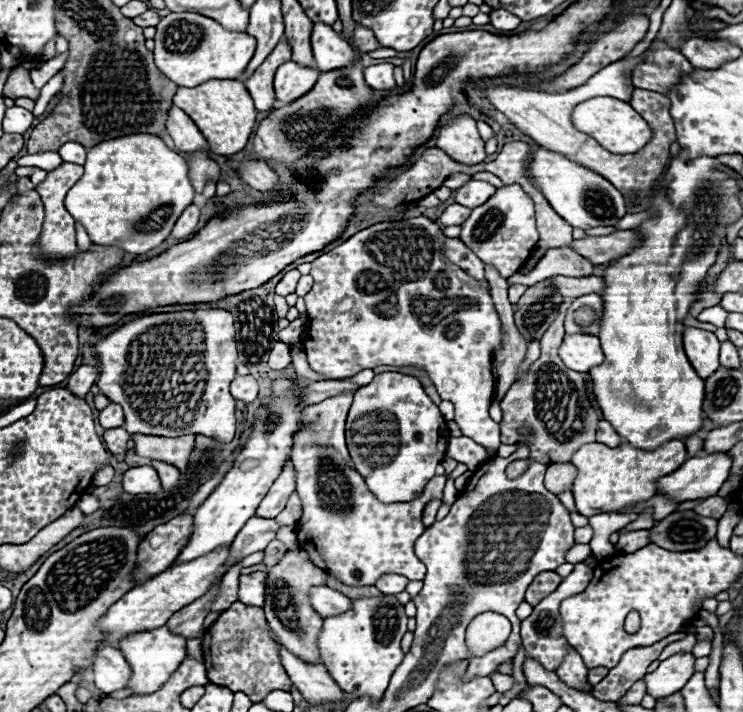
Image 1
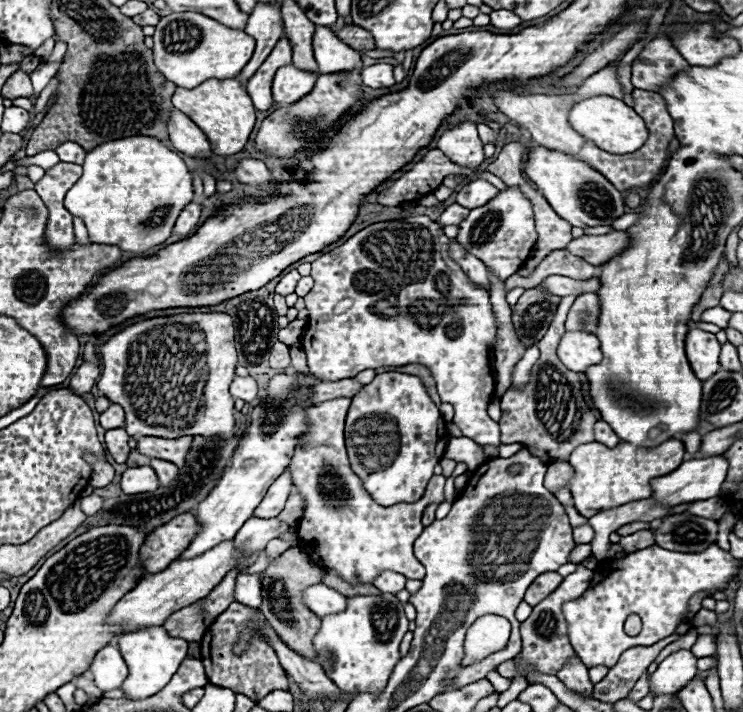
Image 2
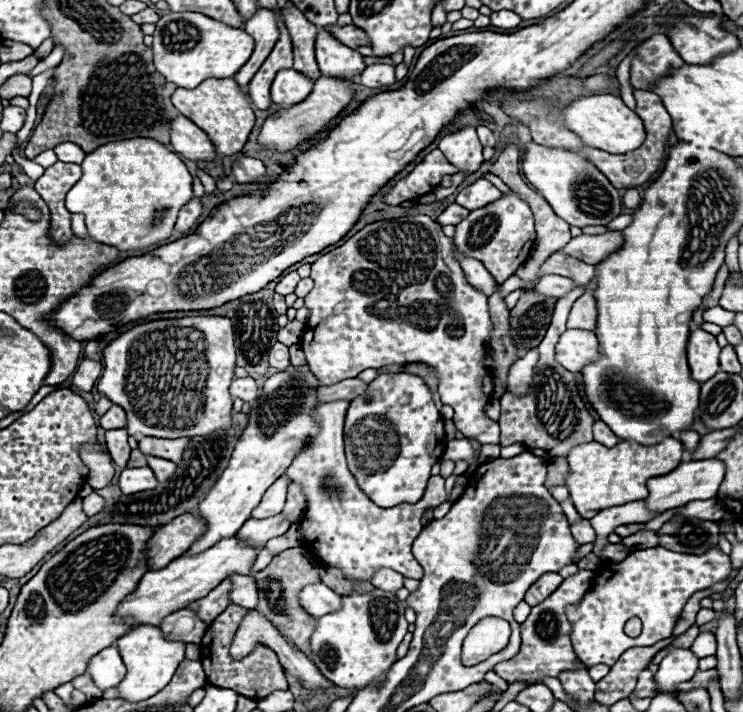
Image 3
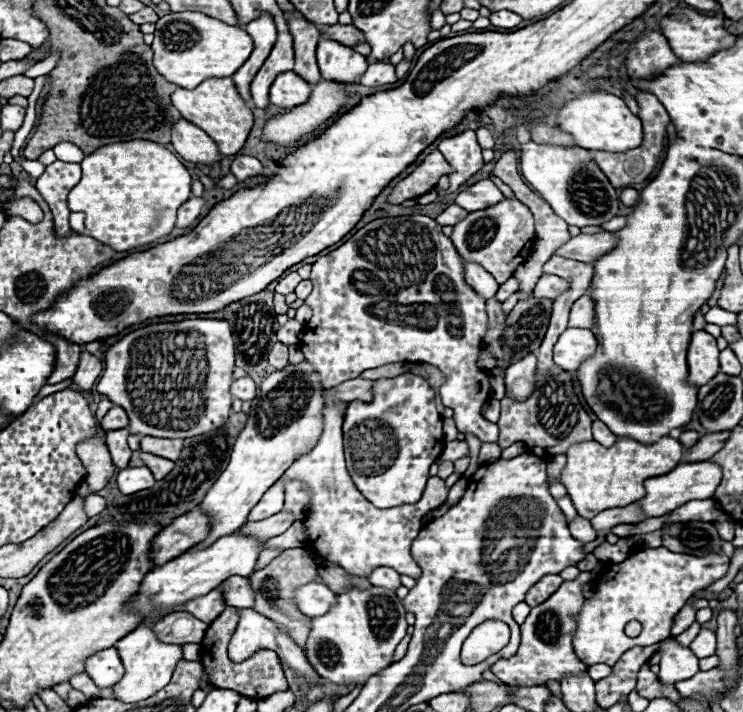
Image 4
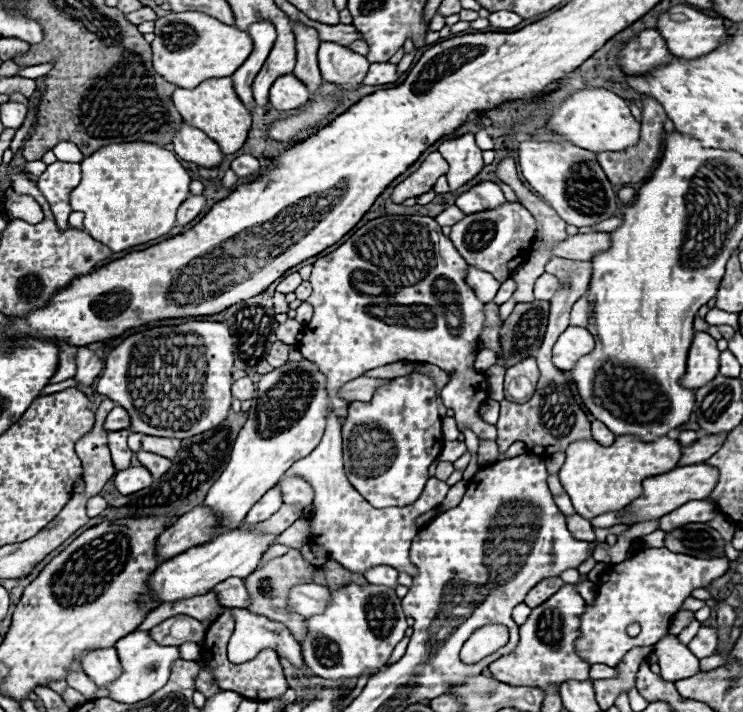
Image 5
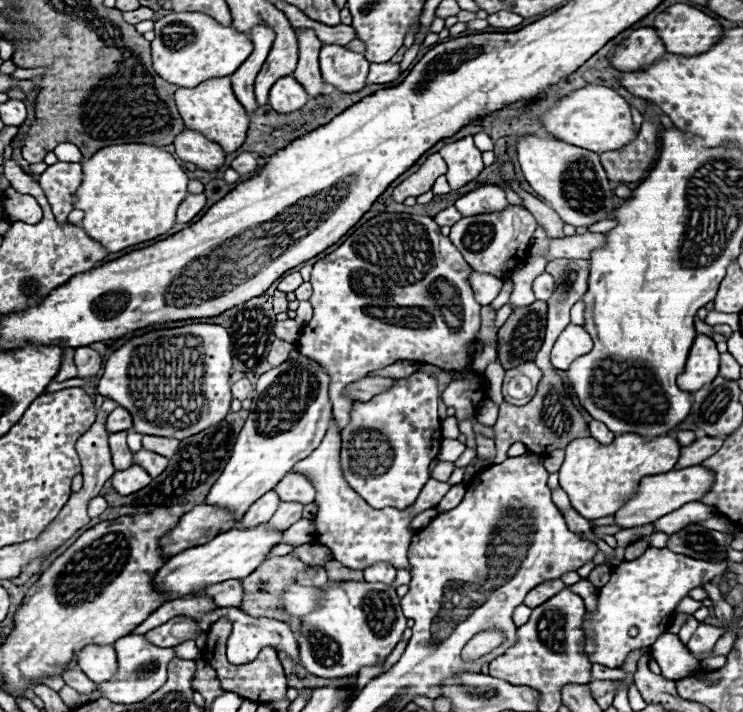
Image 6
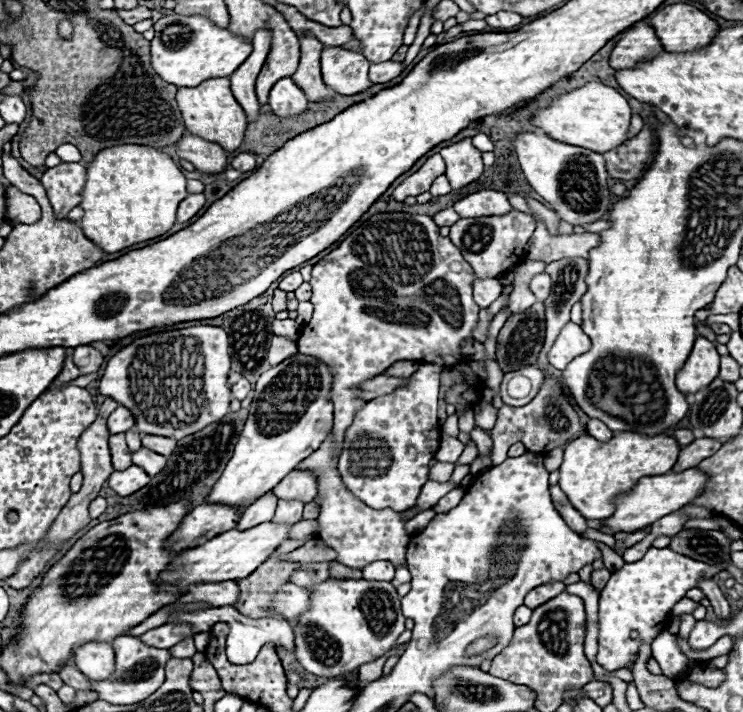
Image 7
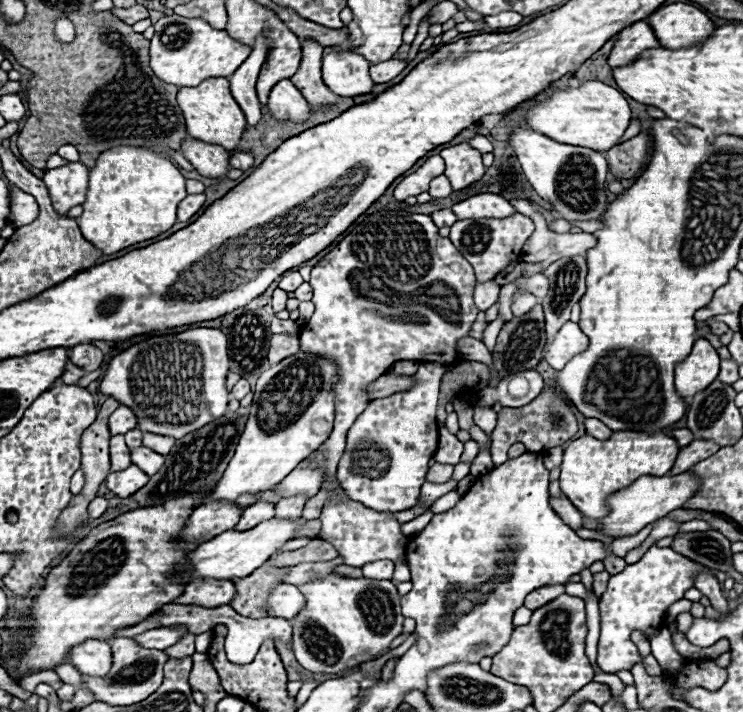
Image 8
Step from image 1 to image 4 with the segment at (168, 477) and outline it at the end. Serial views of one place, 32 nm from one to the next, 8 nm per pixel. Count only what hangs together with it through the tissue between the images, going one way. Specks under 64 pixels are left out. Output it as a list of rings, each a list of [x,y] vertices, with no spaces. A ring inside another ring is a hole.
[[[140,452],[140,458],[142,458],[144,466],[148,466],[152,470],[152,474],[154,474],[156,480],[162,480],[174,468],[174,462],[172,460],[166,460],[166,458],[148,454],[148,452]]]

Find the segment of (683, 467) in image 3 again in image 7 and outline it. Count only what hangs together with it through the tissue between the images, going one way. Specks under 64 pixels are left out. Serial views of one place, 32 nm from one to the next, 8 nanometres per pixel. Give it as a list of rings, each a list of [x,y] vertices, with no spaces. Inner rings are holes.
[[[688,468],[684,472],[678,474],[662,474],[662,476],[644,476],[636,482],[636,486],[632,486],[632,490],[620,494],[620,498],[614,498],[614,514],[604,520],[602,526],[610,528],[612,534],[618,532],[636,532],[656,520],[660,520],[664,514],[670,514],[674,510],[680,510],[680,506],[686,506],[690,500],[694,500],[706,484],[706,476],[696,470],[696,468]]]

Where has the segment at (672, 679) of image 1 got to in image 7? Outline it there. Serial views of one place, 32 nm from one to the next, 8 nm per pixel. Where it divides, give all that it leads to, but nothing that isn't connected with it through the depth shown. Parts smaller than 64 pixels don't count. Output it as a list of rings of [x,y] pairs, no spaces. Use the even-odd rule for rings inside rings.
[[[662,630],[652,640],[652,656],[658,660],[662,674],[668,678],[682,676],[694,664],[694,660],[690,660],[680,652],[674,634],[670,634],[668,630]]]

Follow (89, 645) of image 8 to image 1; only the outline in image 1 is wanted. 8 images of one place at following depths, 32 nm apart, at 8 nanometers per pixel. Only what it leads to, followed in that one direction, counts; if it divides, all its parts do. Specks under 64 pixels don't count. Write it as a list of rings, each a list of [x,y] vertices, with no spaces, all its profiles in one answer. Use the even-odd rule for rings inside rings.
[[[106,646],[98,650],[92,664],[92,672],[94,672],[96,688],[108,694],[108,692],[124,688],[132,670],[118,648]]]

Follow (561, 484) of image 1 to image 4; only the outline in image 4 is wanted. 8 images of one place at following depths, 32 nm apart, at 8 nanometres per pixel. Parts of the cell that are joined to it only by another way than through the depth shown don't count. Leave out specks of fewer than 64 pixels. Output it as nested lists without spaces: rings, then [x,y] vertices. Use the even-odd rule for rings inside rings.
[[[556,454],[556,458],[548,460],[548,478],[556,478],[560,480],[560,472],[566,464],[566,456],[564,454]]]

